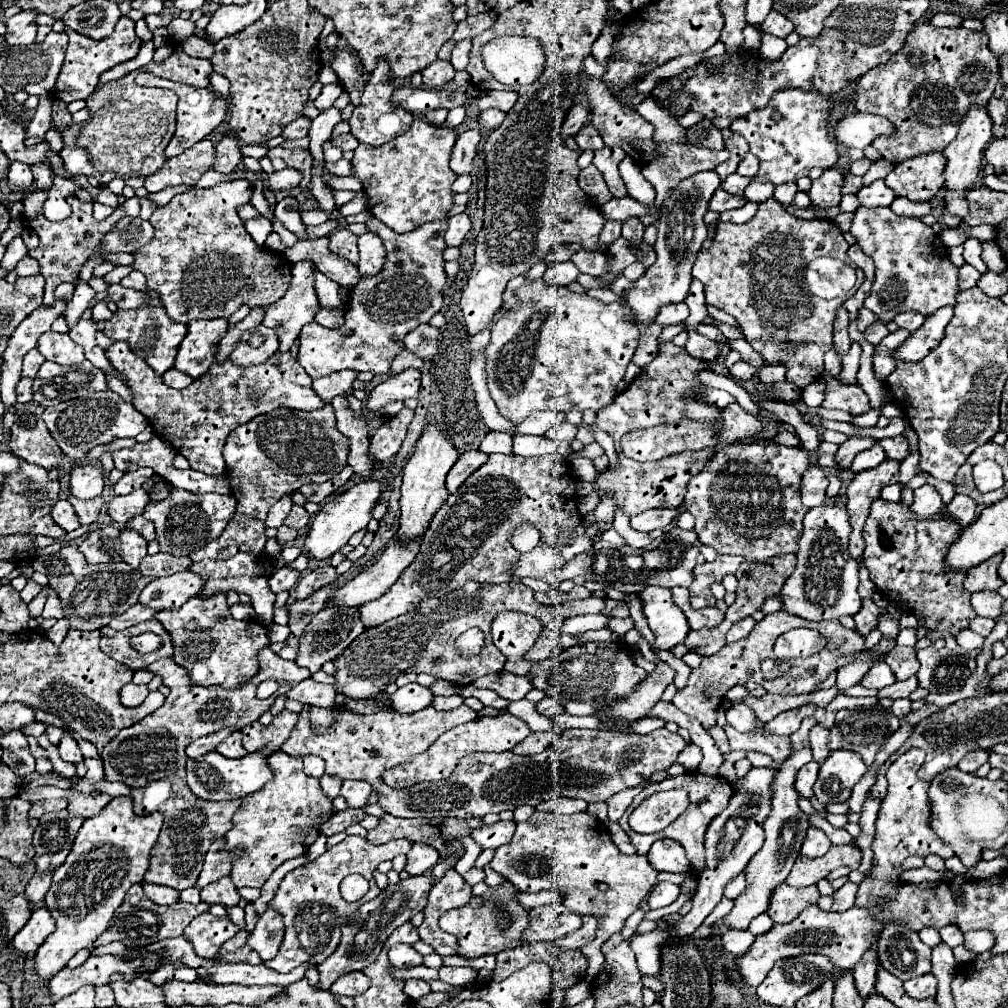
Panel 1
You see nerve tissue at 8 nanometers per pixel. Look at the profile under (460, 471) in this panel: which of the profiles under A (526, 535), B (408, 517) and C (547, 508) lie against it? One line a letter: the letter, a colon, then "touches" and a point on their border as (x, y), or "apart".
A: apart
B: touches (447, 473)
C: touches (470, 475)

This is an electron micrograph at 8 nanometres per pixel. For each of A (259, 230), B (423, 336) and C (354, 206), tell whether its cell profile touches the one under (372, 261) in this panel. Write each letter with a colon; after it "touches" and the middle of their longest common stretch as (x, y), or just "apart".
A: apart
B: apart
C: apart

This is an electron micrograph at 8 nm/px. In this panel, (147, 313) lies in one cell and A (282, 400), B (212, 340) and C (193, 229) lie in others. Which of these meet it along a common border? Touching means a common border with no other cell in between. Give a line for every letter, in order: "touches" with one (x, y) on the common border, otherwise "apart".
A: touches (138, 356)
B: touches (180, 344)
C: touches (172, 319)

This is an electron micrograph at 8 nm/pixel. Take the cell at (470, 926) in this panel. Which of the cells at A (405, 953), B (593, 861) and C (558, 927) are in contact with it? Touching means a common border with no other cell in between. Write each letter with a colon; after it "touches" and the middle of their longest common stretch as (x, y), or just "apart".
A: apart
B: touches (513, 884)
C: touches (526, 928)

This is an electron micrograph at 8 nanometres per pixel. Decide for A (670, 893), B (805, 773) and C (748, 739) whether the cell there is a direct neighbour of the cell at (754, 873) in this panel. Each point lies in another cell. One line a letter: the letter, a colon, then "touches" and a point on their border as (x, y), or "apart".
A: apart
B: touches (796, 776)
C: touches (790, 750)

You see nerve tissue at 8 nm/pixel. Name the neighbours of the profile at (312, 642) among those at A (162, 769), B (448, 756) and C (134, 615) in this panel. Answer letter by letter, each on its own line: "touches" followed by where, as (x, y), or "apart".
A: touches (301, 667)
B: apart
C: apart

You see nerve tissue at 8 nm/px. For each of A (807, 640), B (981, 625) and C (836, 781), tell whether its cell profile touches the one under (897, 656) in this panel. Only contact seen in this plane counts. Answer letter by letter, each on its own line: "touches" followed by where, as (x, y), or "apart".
A: apart
B: apart
C: apart

